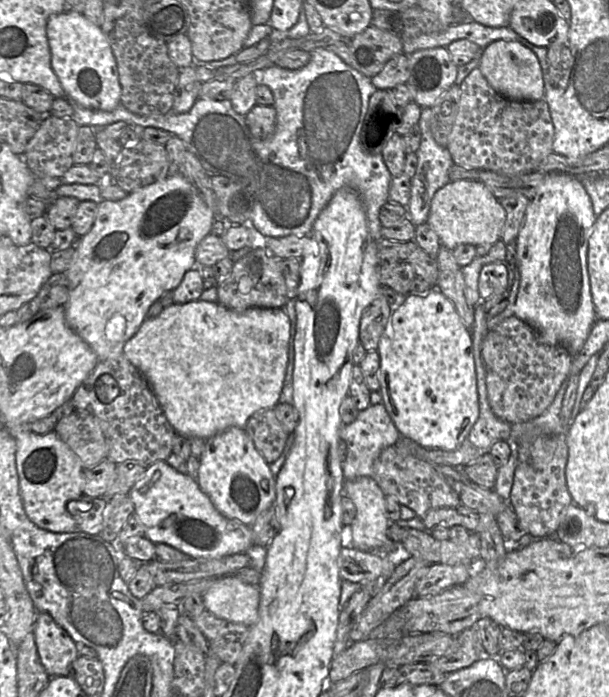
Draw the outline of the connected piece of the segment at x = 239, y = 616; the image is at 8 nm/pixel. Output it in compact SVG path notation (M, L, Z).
M233 576L208 577L212 578L212 584L201 595L205 608L217 618L225 619L229 622L252 626L258 619L258 608L260 602L260 590L258 585L243 583Z

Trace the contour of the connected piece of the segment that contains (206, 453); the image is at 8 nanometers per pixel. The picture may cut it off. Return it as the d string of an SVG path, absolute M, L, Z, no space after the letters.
M230 427L207 439L198 459L197 483L226 518L250 526L260 513L275 505L276 477L243 428Z

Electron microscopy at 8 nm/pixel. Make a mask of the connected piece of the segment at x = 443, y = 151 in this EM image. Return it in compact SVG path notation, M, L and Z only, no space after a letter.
M430 107L422 108L419 126L421 131L421 143L416 154L418 165L416 173L411 181L411 198L407 205L408 217L415 226L428 222L432 199L435 193L450 182L449 170L454 165L452 156L446 147L439 145L431 132L430 119L432 110Z

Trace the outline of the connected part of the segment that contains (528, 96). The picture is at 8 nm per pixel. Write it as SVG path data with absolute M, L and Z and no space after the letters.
M497 40L483 50L479 68L488 83L501 96L515 101L542 100L545 96L543 74L535 53L517 41Z

